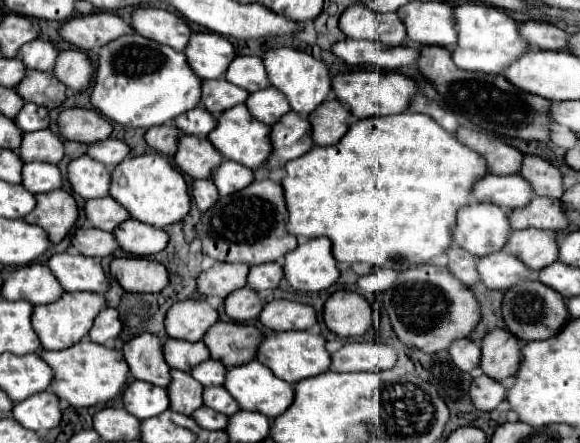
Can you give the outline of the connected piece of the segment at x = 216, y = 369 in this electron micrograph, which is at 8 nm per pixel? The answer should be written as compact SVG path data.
M205 360L197 364L189 374L203 386L223 386L225 382L225 366L215 360Z

